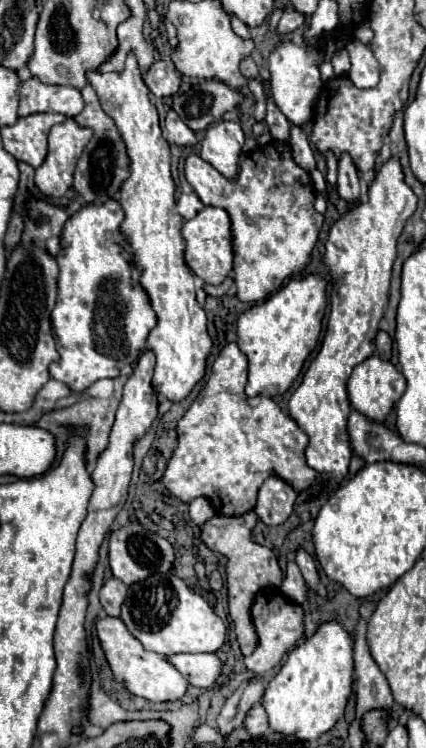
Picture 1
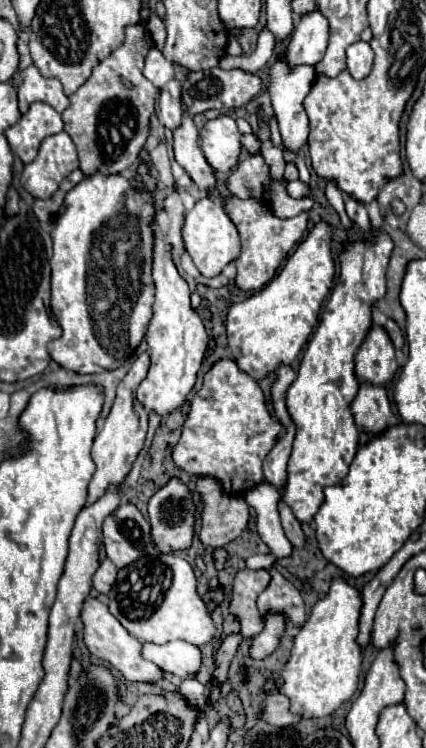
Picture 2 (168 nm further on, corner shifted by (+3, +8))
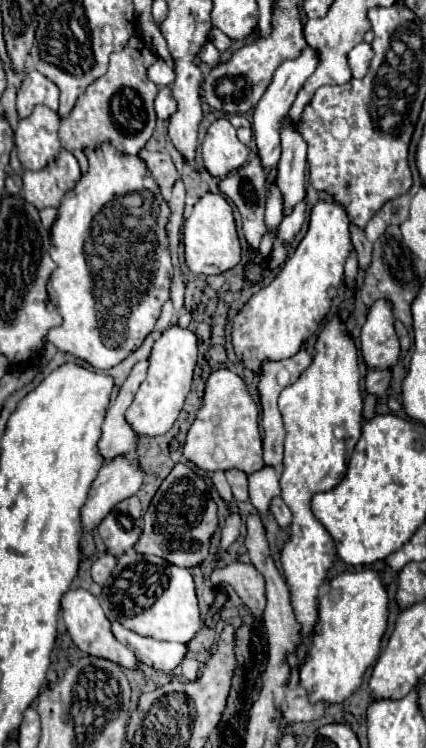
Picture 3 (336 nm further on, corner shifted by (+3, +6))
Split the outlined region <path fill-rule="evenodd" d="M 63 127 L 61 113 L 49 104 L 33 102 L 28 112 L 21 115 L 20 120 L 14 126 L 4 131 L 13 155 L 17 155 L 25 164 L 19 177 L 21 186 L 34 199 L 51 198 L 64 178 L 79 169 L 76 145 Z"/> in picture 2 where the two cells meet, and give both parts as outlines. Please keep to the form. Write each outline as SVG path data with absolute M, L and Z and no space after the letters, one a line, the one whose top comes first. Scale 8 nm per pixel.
M33 102L28 112L4 134L13 155L17 155L22 163L29 164L36 159L42 140L60 132L63 127L61 113L49 104Z
M62 129L42 140L36 159L25 164L21 186L34 199L51 198L66 176L79 169L76 145Z

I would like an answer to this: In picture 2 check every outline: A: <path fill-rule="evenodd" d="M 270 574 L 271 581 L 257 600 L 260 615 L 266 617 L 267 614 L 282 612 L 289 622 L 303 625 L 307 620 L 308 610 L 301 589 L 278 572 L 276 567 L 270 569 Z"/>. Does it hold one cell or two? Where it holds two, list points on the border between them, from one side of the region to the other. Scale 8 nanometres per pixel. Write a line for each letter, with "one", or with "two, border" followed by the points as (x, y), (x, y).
A: one

